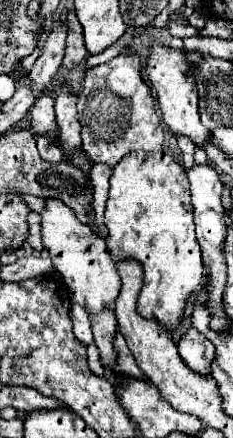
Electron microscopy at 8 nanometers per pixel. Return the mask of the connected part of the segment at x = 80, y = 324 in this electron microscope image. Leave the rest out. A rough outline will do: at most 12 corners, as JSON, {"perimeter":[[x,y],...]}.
{"perimeter":[[72,302],[74,336],[88,346],[92,330],[88,314]]}

